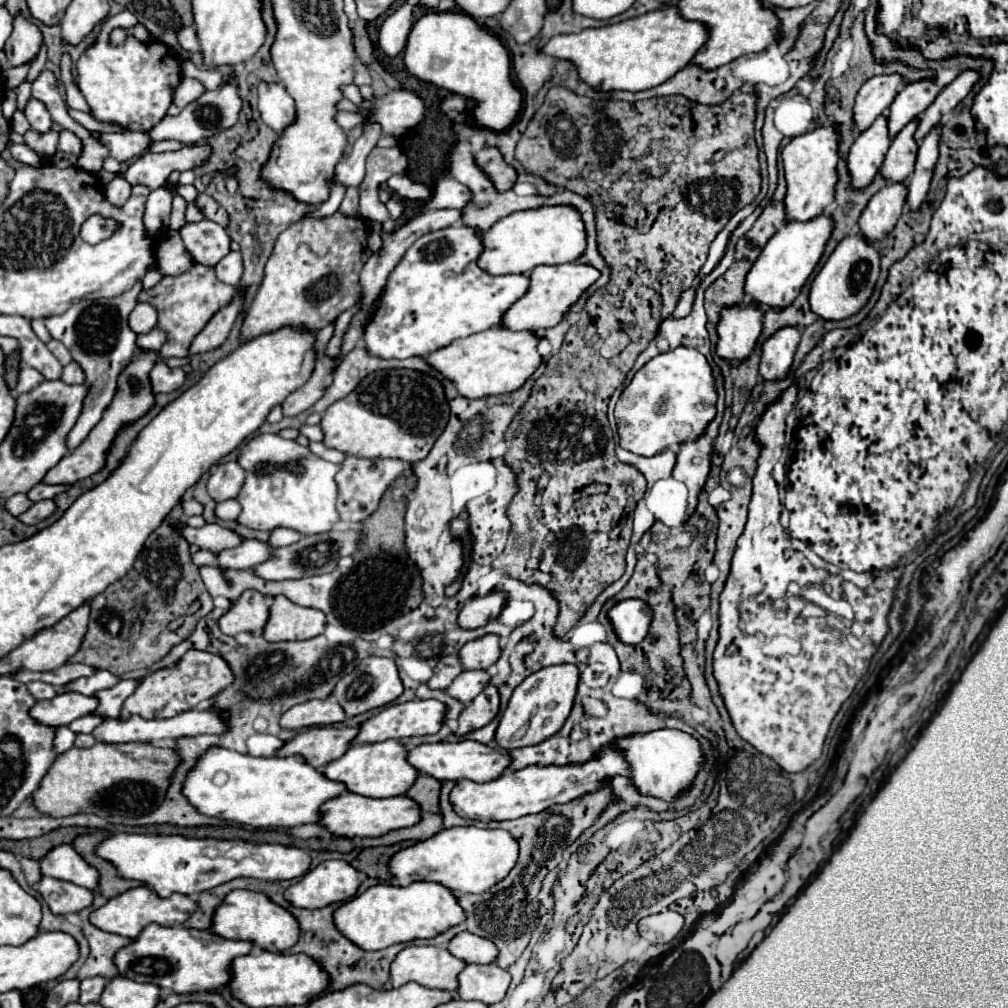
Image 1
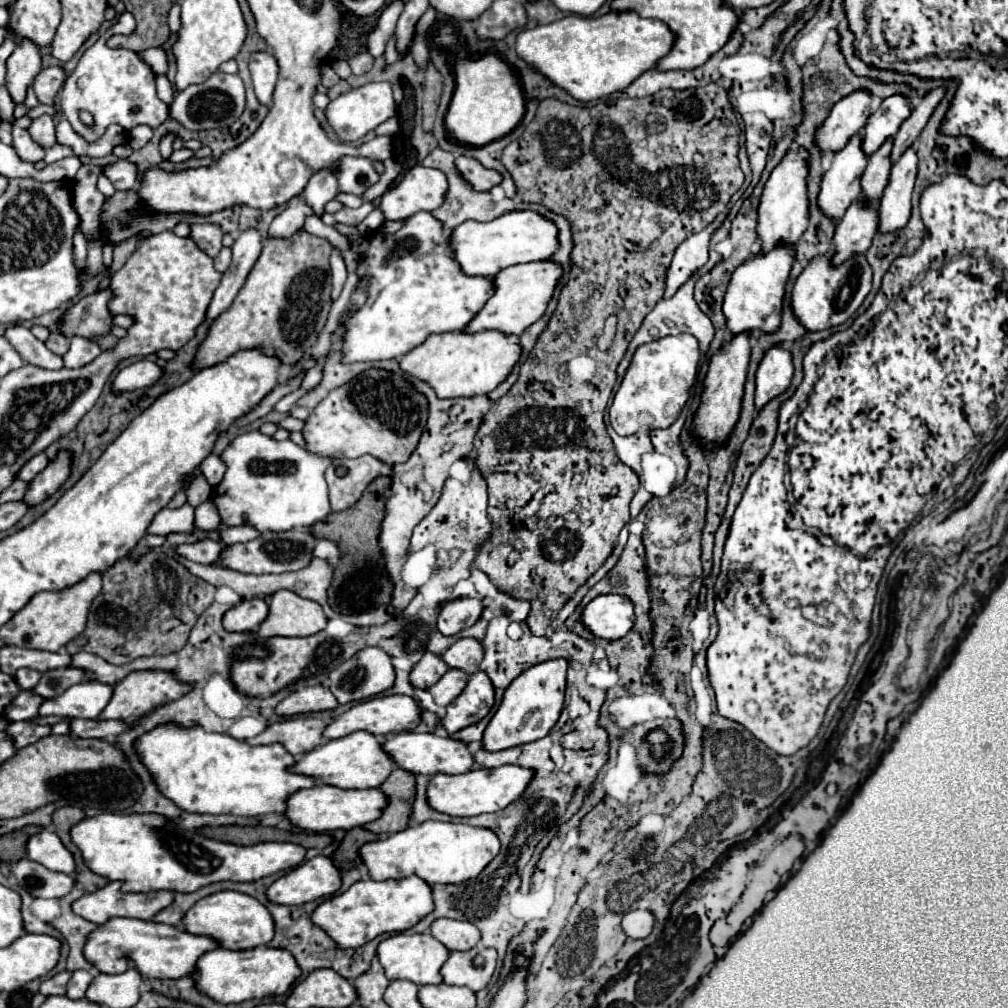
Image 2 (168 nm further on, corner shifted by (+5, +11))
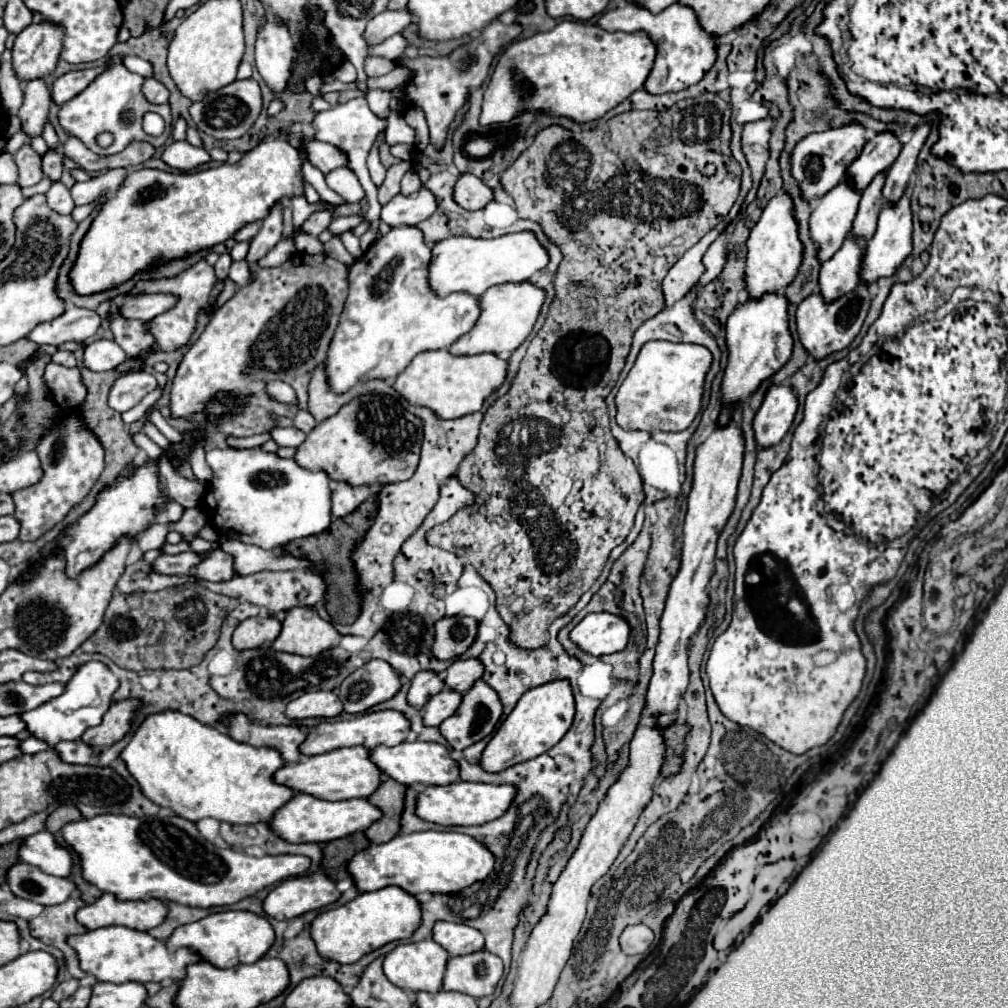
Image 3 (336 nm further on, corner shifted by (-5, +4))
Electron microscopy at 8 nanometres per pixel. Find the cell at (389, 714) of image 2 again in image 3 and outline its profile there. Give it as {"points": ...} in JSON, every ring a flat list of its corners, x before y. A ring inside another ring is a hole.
{"points":[[380,710,380,712,364,712,358,714,350,720,342,720,342,722,322,722,316,732,310,732,308,738,300,744,300,752,306,756,314,756,314,754,324,754,336,748,344,748,344,746,366,746,366,748,376,748,380,744,386,746,396,746,400,742,406,740,410,732,410,720,398,712,398,710]]}

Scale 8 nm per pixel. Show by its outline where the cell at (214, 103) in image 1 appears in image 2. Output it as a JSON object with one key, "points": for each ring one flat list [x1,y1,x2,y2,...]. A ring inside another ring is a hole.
{"points":[[212,73,208,81,200,85,190,85,188,89,180,91,170,107,170,115,184,125,186,129,192,131,202,131,202,129,218,129,224,125,232,125,244,111,246,103,246,93,244,93,244,83,240,75,226,75,226,73]]}

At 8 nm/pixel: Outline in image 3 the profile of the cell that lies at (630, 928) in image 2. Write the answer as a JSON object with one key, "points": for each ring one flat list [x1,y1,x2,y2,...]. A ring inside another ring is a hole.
{"points":[[632,924,620,936,620,946,626,954,642,954,654,940,654,932,646,924]]}

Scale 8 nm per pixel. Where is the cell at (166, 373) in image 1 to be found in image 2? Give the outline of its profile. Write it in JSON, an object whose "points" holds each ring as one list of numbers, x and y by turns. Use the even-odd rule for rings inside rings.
{"points":[[136,361,124,369,118,371,118,375,112,381,112,393,124,393,124,391,136,391,152,387,162,375,162,369,154,361]]}

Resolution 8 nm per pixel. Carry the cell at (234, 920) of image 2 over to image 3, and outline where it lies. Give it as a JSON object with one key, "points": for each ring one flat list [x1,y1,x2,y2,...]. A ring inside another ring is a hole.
{"points":[[226,910,226,912,208,914,206,918,194,922,194,924,176,928,174,934,166,940,166,946,170,950,186,946,186,948,198,952,206,962,210,962,218,968,254,964,270,950,272,944,274,944,274,928,268,922,268,918,258,916,254,912,246,912,246,910]]}

